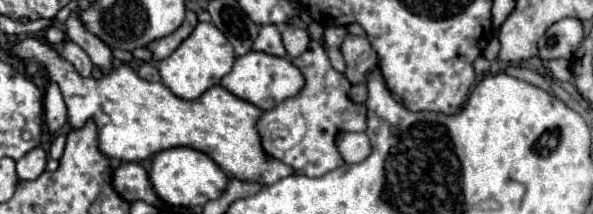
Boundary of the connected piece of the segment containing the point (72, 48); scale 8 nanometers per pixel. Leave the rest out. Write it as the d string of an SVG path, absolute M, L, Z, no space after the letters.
M70 40L64 42L64 44L62 44L62 52L60 52L60 56L62 56L64 60L68 60L68 62L78 70L80 76L88 78L88 76L92 74L94 64L90 62L90 56L88 56L78 44L74 44L74 42L70 42Z

